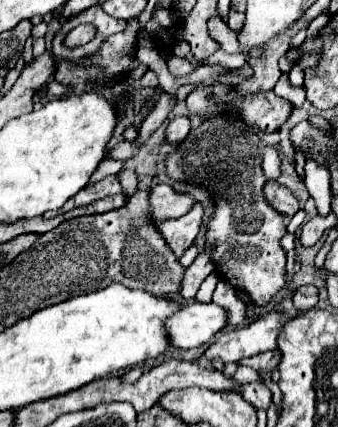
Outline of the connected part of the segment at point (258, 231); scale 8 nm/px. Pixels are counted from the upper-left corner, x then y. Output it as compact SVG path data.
M213 115L209 121L203 121L201 127L183 141L173 155L167 157L165 169L167 173L177 179L177 181L193 181L199 185L207 185L215 193L215 203L217 211L213 219L209 221L209 231L207 231L207 247L215 245L213 251L213 261L217 267L217 273L225 277L235 289L243 289L259 307L269 305L269 301L287 285L287 253L281 247L281 237L287 233L287 225L291 217L275 213L271 209L261 193L265 185L265 175L261 169L261 139L257 137L255 129L249 129L245 123L241 123L235 117L219 117Z

